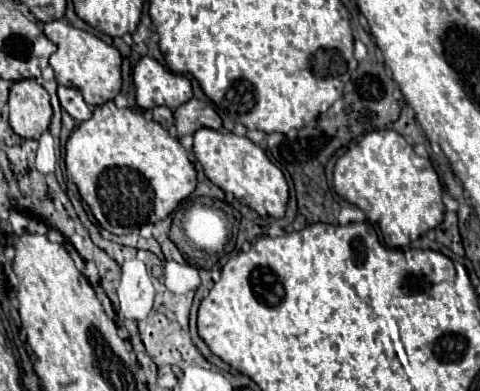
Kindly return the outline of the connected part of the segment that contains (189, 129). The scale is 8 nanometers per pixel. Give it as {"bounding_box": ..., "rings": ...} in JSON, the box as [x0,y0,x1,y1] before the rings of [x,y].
{"bounding_box":[175,98,221,136],"rings":[[[191,98],[189,102],[181,104],[175,112],[175,126],[177,126],[177,136],[185,134],[195,134],[199,128],[221,128],[221,118],[217,112],[209,106],[209,102]]]}

